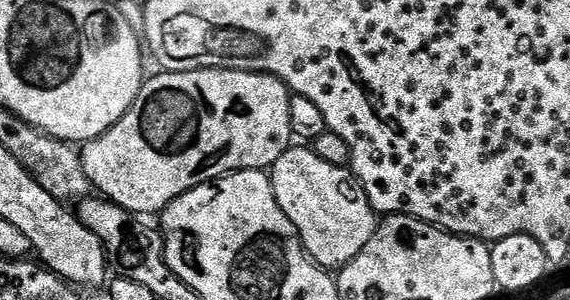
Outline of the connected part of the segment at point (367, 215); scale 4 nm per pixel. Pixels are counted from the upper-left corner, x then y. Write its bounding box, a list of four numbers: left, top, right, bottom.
[272,148,378,271]

